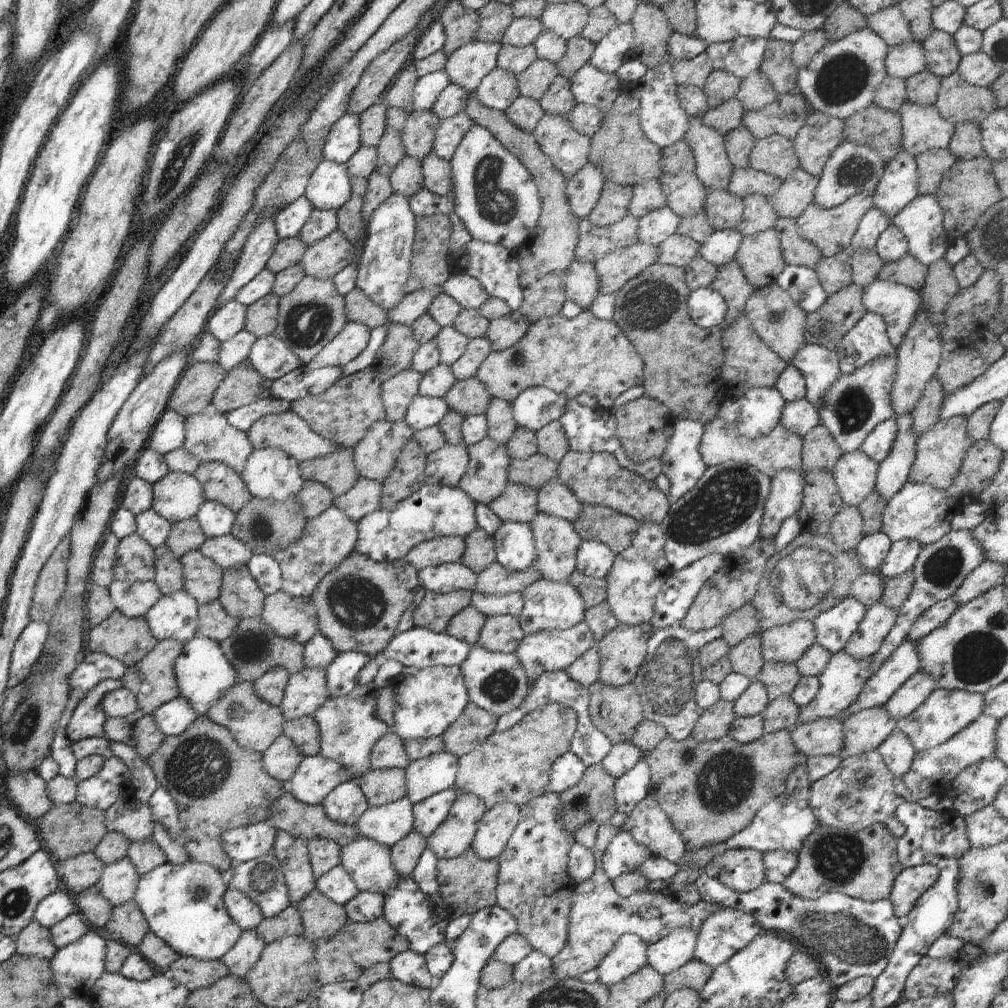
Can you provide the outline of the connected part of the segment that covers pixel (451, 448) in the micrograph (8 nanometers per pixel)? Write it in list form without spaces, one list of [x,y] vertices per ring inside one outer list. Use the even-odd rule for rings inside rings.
[[[446,443],[441,449],[427,453],[425,484],[456,487],[469,463],[466,445]]]

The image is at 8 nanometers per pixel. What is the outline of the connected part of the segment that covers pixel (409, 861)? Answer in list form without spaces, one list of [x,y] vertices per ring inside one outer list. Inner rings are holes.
[[[416,831],[408,833],[408,836],[390,847],[392,866],[400,877],[411,876],[426,847],[427,838]]]

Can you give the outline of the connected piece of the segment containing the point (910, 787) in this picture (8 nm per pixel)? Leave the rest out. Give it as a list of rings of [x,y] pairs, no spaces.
[[[980,715],[972,724],[963,728],[956,736],[925,751],[916,751],[907,773],[893,778],[894,792],[904,801],[917,803],[933,794],[945,792],[956,775],[968,766],[981,760],[995,758],[995,732],[999,720],[988,715]]]

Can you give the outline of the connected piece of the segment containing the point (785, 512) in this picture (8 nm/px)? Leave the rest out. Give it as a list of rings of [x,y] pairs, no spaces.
[[[782,469],[771,478],[770,494],[759,524],[759,540],[776,536],[781,523],[800,510],[803,501],[804,471]]]

